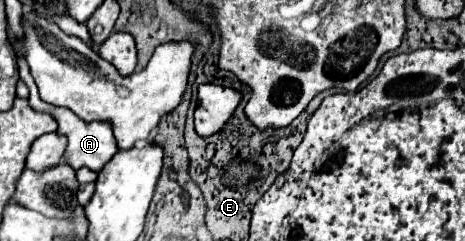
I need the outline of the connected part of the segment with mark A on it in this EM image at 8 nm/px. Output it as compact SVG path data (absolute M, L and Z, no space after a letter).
M17 60L17 64L19 64L21 80L27 84L27 88L31 88L29 106L31 106L33 110L37 110L37 112L51 114L51 116L57 120L57 124L59 124L57 132L59 132L59 134L65 134L65 136L69 138L69 144L67 144L67 150L65 150L63 158L65 158L75 170L79 170L81 166L87 166L87 168L91 168L93 172L99 172L99 170L103 168L103 164L107 164L107 160L111 160L113 154L119 150L117 144L115 144L113 132L111 132L111 124L107 124L107 122L83 122L83 120L79 120L71 110L59 108L59 106L53 106L53 104L47 104L45 100L39 100L39 92L37 92L37 88L35 88L35 80L31 80L31 76L29 76L29 66L27 66L27 62Z

